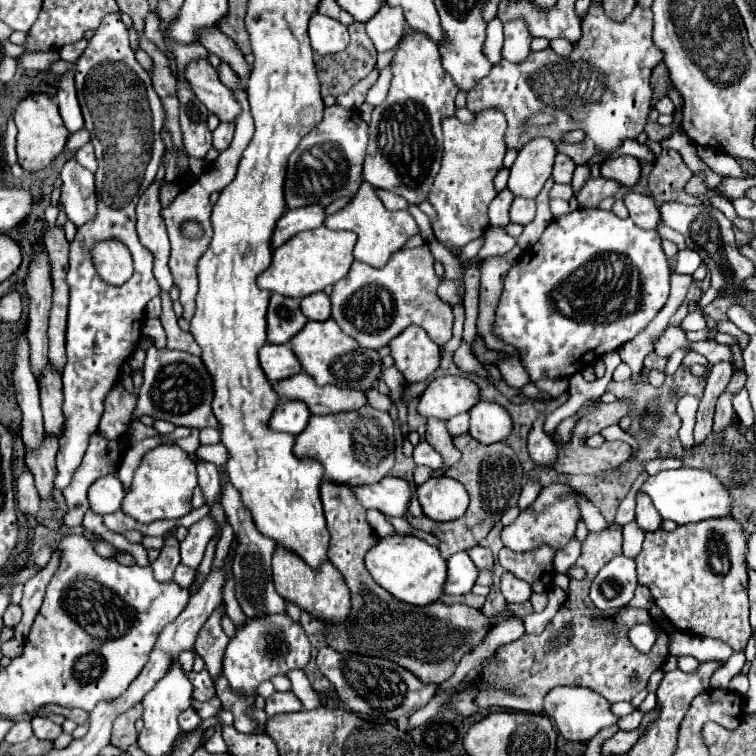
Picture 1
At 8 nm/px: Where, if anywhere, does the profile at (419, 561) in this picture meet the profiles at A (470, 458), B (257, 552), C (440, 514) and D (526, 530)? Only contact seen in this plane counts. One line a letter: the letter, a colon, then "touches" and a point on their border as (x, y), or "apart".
A: touches (440, 553)
B: apart
C: apart
D: apart

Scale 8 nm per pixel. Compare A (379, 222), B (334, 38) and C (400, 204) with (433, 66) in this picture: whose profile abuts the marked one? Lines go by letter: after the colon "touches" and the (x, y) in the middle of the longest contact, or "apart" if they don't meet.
A: touches (370, 184)
B: apart
C: touches (395, 192)

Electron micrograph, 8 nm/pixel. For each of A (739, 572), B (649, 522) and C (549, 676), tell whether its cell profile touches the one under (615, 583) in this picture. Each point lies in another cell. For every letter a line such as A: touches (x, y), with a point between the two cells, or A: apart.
A: touches (635, 570)
B: apart
C: touches (590, 585)

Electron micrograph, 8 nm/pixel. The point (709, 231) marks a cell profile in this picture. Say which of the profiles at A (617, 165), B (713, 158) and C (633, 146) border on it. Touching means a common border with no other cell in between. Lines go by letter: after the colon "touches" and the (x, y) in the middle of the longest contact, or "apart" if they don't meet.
A: apart
B: apart
C: apart

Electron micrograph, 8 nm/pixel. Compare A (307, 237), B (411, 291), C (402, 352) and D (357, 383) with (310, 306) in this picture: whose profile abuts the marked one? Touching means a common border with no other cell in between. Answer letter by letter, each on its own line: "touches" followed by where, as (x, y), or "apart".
A: touches (311, 294)
B: touches (330, 306)
C: apart
D: touches (318, 320)

